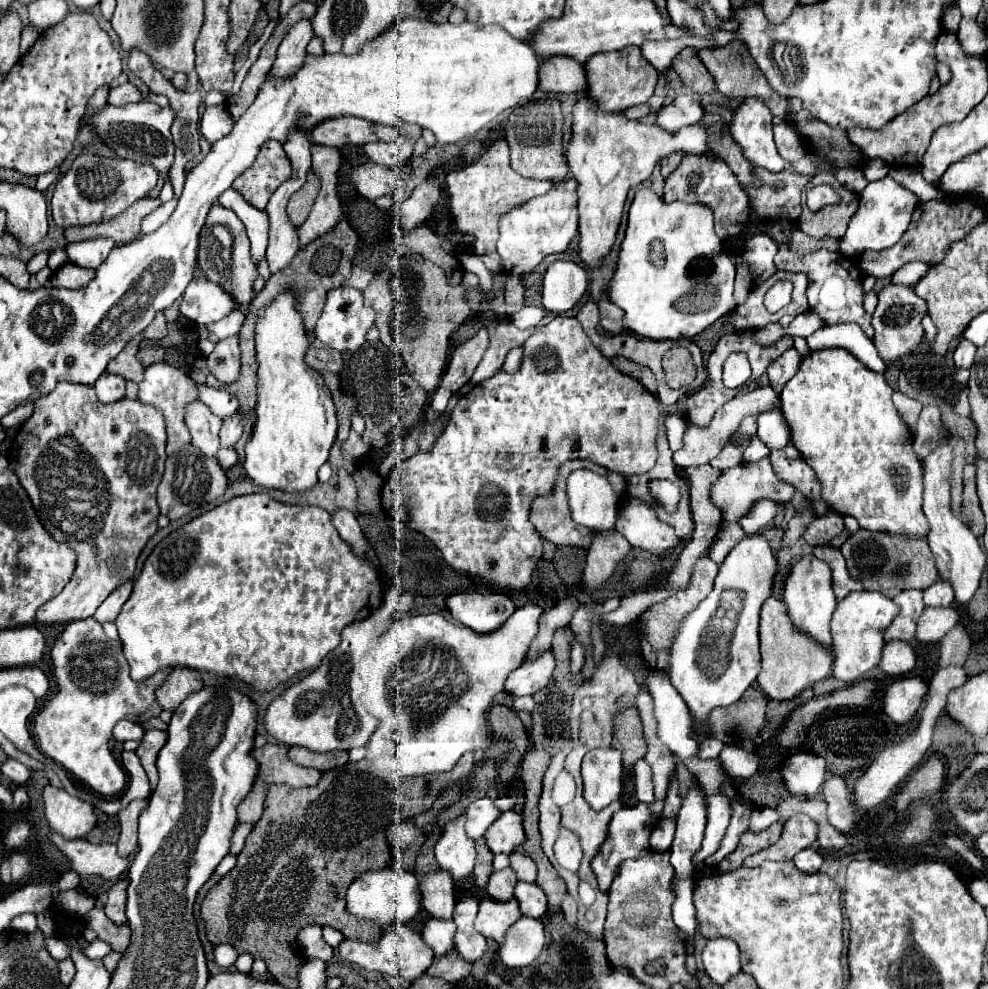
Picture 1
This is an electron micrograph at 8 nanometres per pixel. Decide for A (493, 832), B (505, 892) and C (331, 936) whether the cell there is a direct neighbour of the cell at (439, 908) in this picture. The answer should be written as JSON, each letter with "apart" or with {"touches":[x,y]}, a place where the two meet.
{"A":"apart","B":"apart","C":"apart"}

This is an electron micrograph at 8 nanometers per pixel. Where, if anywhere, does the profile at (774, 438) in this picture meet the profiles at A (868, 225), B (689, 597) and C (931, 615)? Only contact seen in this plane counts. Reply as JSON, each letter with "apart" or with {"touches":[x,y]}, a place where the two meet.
{"A":"apart","B":"apart","C":"apart"}

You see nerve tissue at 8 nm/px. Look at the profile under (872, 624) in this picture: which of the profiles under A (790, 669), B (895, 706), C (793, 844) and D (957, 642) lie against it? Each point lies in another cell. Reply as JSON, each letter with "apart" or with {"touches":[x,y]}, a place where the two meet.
{"A":{"touches":[832,660]},"B":"apart","C":"apart","D":"apart"}

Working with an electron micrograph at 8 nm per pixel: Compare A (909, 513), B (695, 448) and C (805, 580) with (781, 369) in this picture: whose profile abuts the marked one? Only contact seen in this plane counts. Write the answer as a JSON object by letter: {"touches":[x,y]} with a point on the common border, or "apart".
{"A":{"touches":[791,377]},"B":{"touches":[773,389]},"C":"apart"}

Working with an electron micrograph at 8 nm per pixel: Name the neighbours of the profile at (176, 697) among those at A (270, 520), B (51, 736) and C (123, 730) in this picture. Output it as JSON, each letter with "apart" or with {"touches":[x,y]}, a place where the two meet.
{"A":{"touches":[188,667]},"B":{"touches":[159,687]},"C":"apart"}

